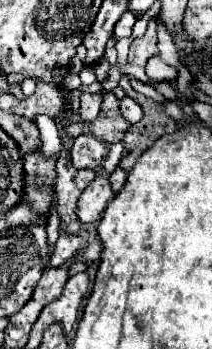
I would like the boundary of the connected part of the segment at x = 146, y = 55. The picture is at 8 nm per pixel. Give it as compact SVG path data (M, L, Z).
M151 18L147 32L131 42L129 50L129 62L137 66L145 66L149 58L157 54L157 20Z

